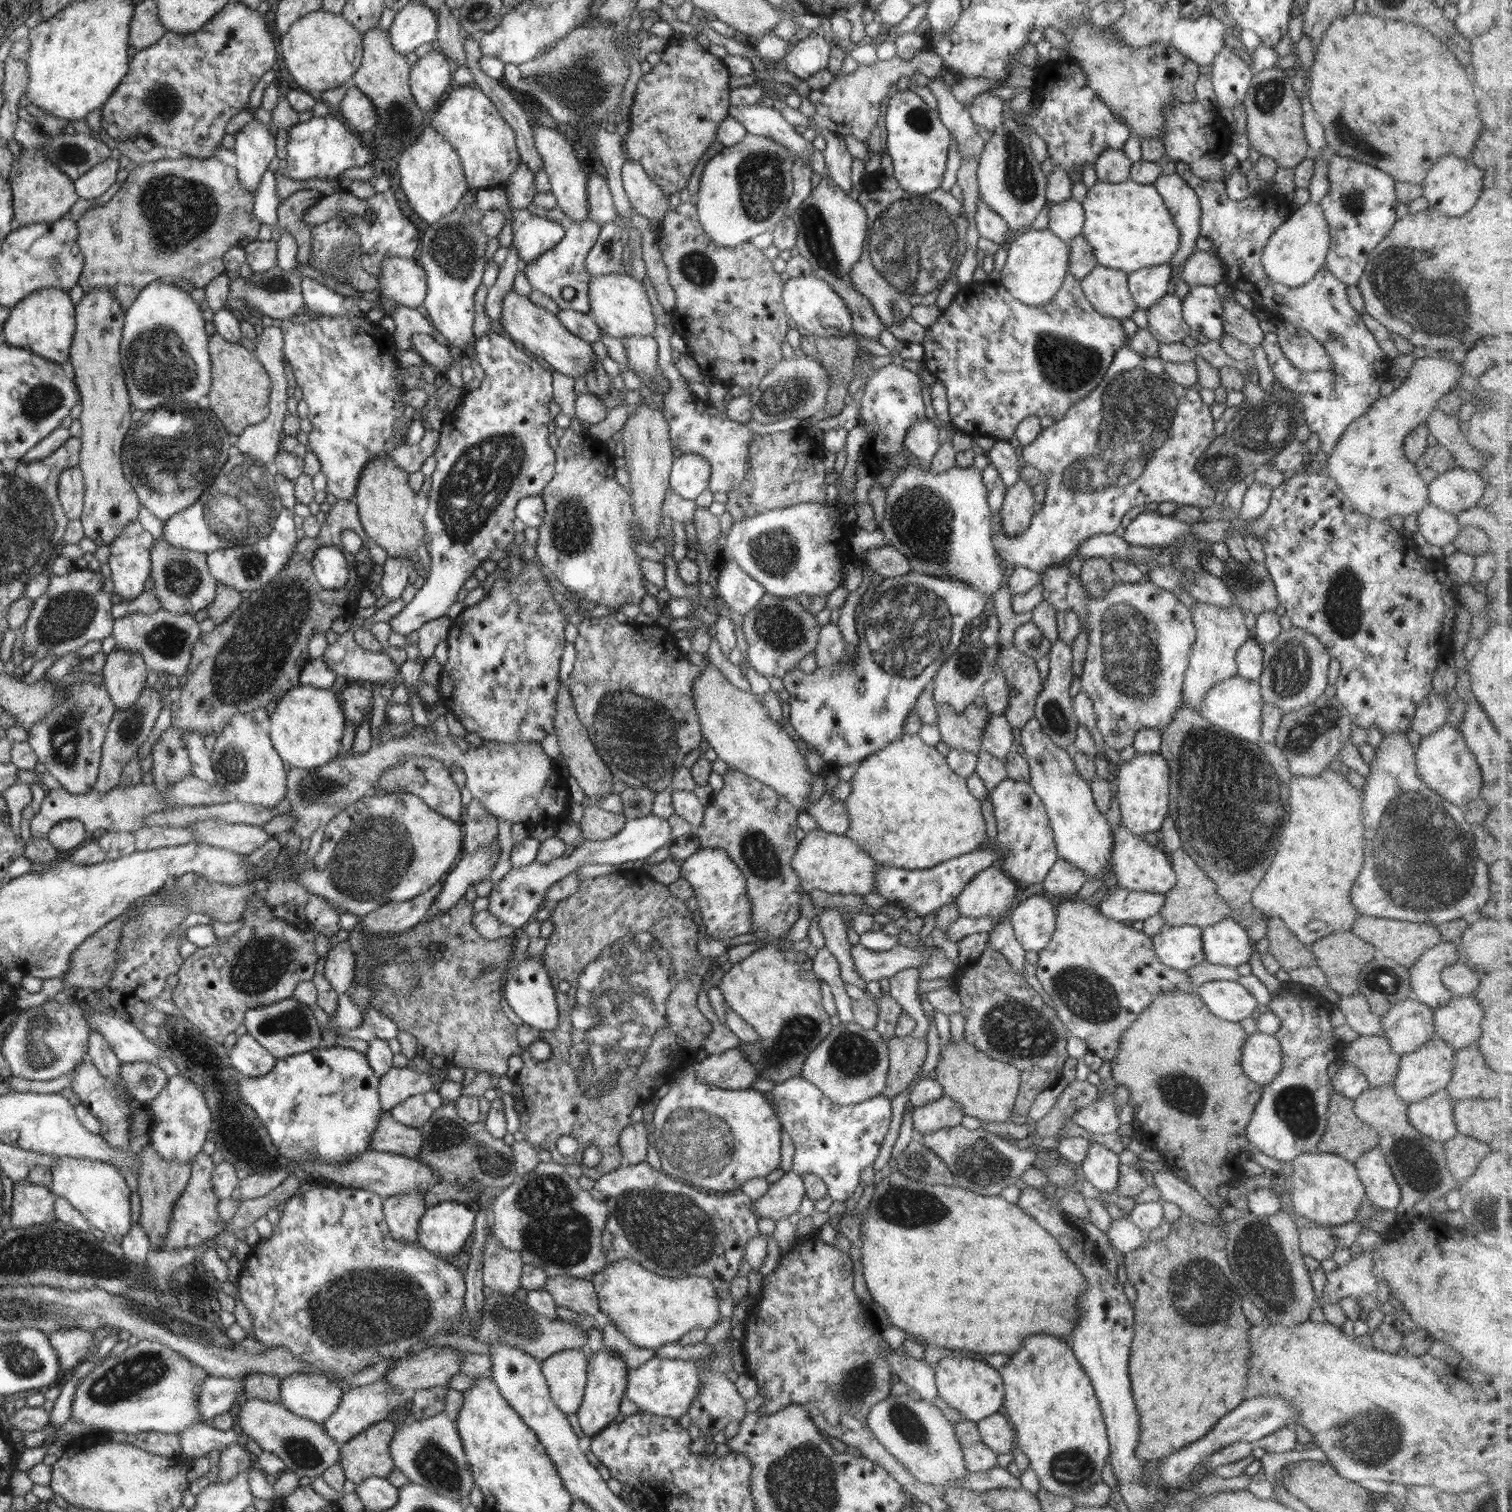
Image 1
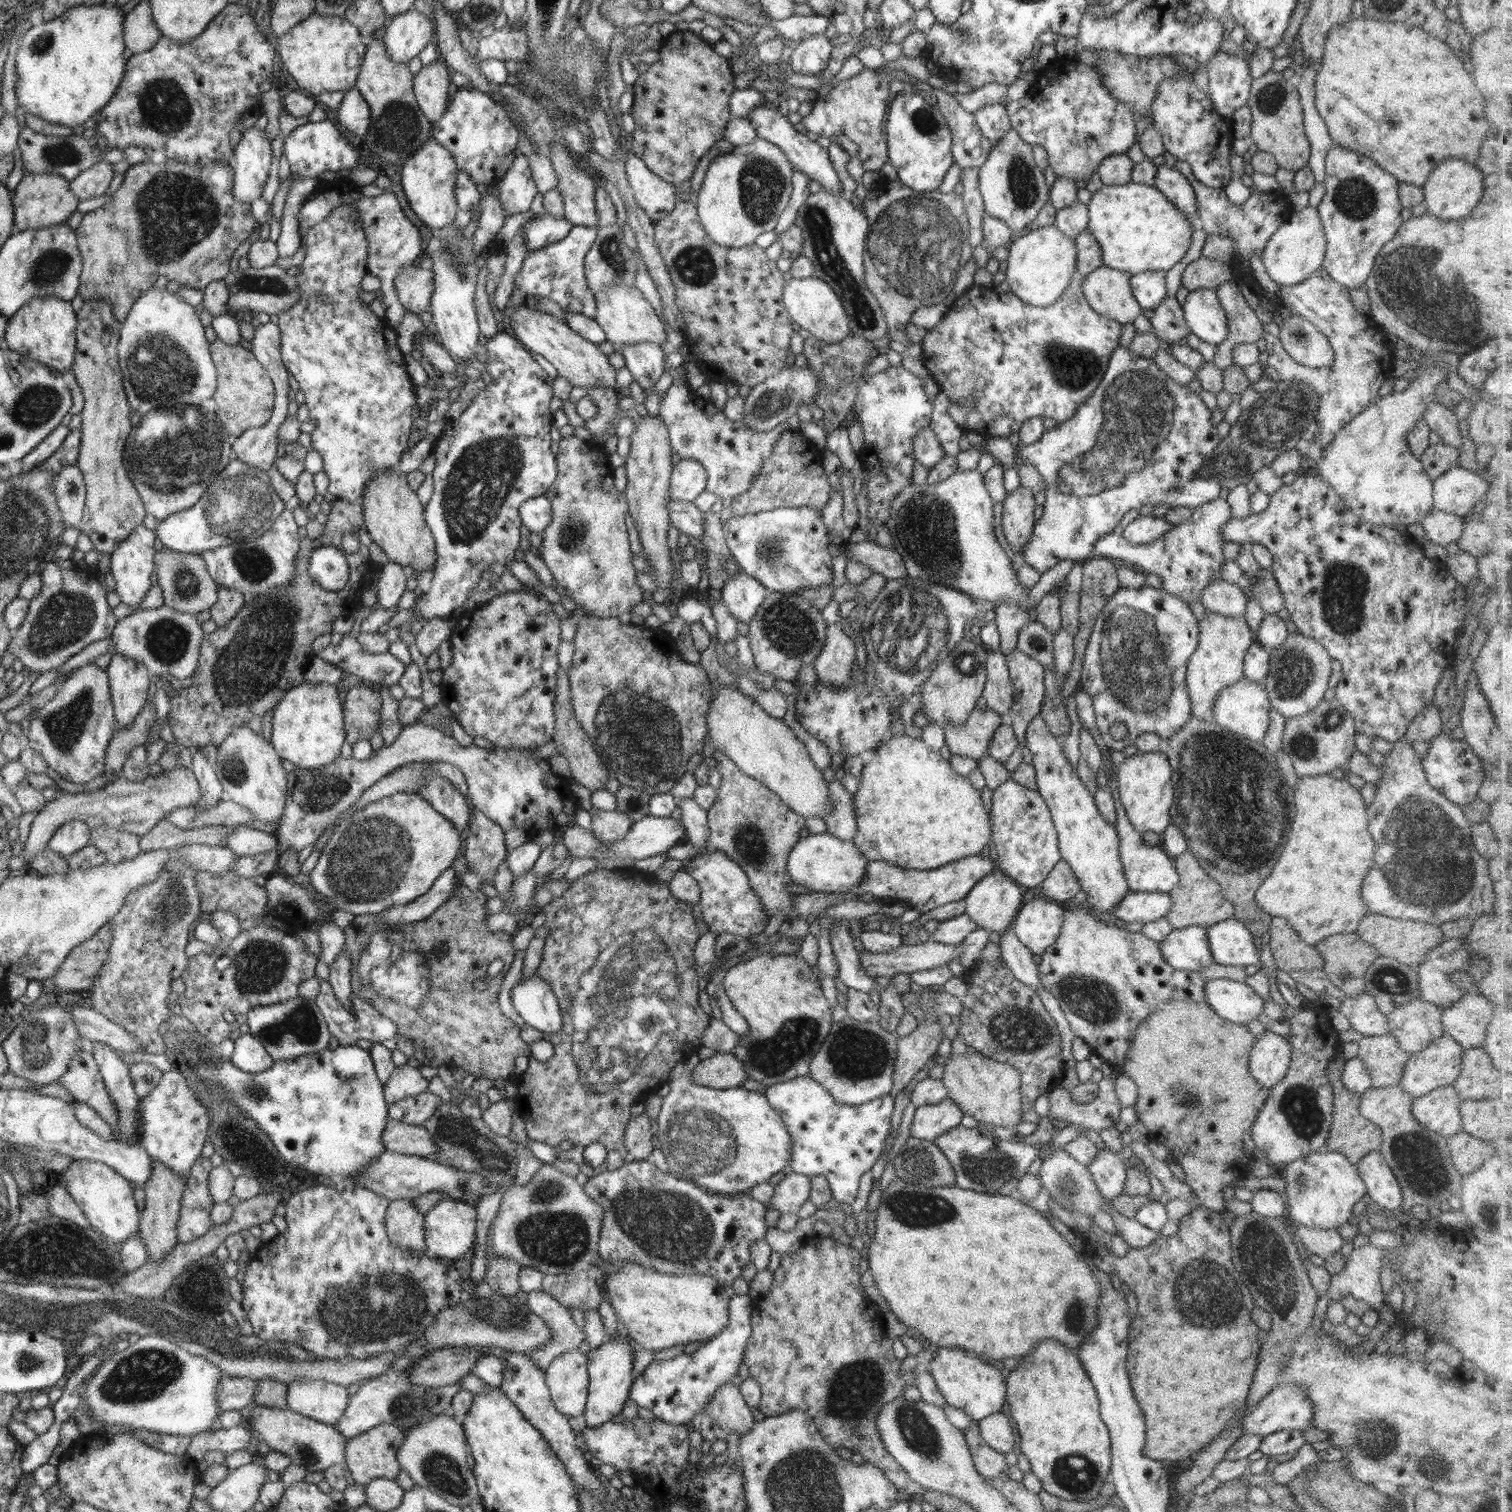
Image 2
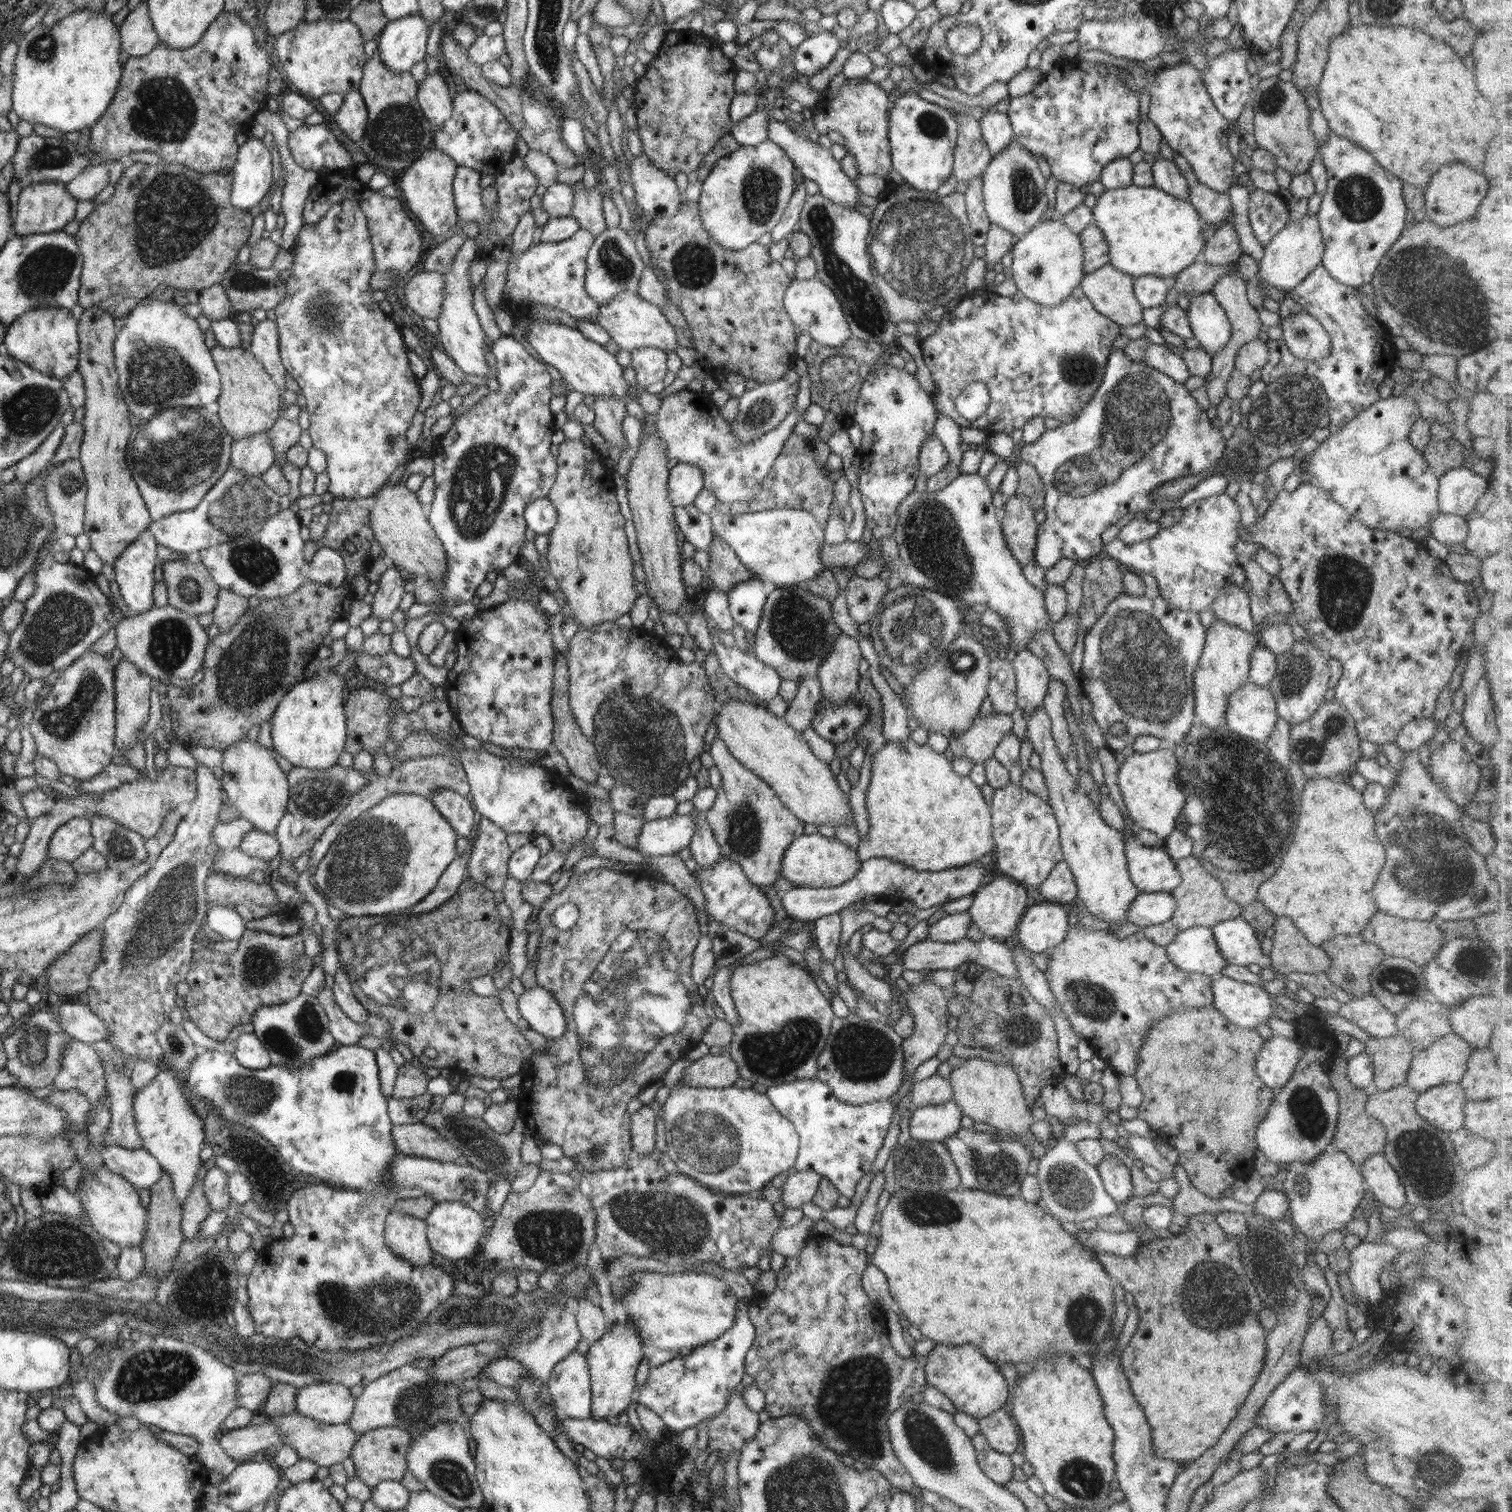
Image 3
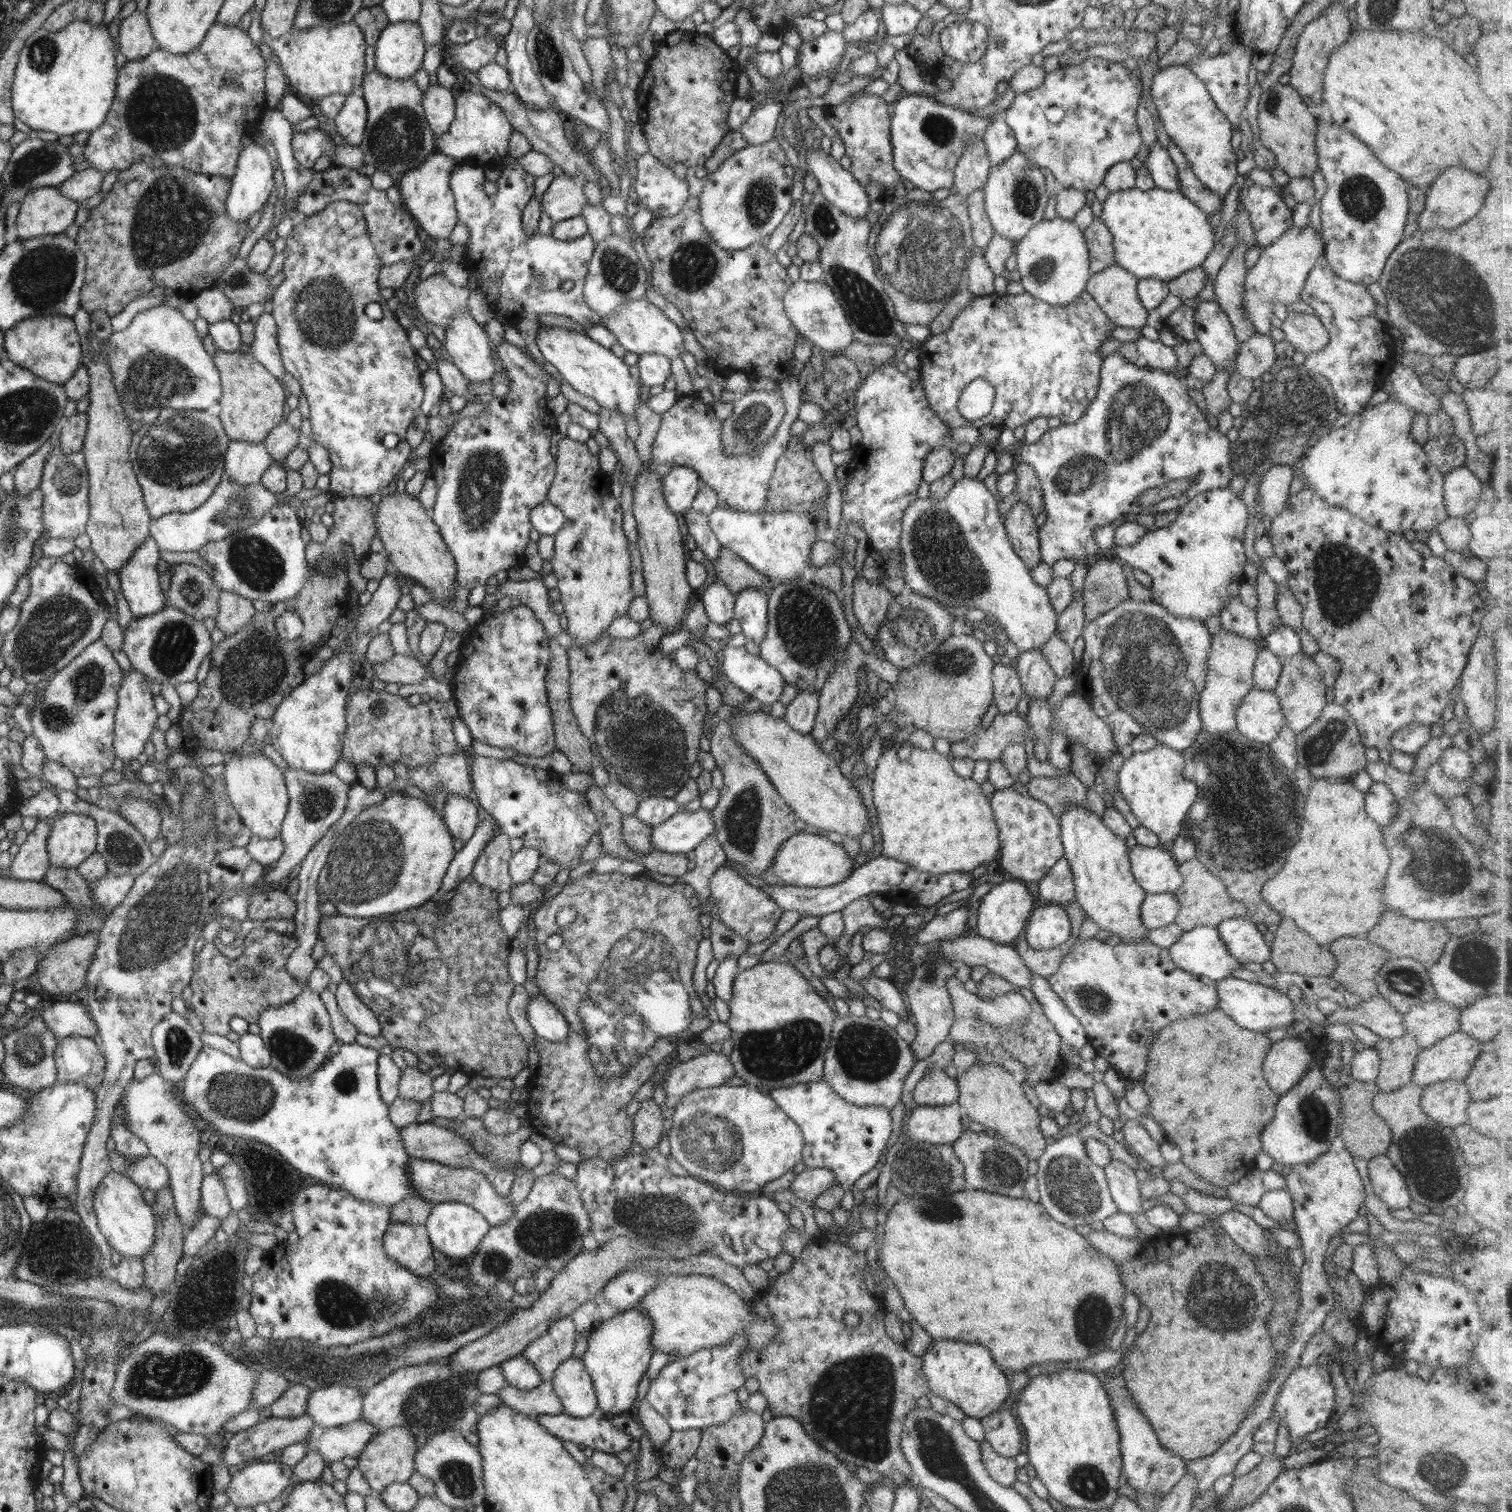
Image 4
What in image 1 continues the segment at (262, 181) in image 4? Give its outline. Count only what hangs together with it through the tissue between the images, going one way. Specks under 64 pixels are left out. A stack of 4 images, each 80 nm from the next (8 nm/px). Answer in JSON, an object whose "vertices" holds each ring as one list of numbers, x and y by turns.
{"vertices":[[258,119,248,121,238,132,235,134,235,147,233,148,236,153,236,166,237,175,243,189,253,196,258,190,262,174,268,170,268,164,272,162,272,158,277,156,275,147,275,136,269,131,269,126,265,125]]}

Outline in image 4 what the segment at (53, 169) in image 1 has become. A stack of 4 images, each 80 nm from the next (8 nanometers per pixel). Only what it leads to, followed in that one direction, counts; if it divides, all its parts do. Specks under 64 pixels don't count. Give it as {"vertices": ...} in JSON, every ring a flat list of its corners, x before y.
{"vertices":[[57,187,30,189,20,205,16,234,20,239,64,234,74,224,78,209,79,204,66,198]]}

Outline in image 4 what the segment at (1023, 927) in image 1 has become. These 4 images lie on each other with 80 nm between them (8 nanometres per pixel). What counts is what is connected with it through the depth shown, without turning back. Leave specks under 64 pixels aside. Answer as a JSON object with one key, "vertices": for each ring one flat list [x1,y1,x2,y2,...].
{"vertices":[[1045,905,1032,910,1022,935,1034,950,1060,946,1074,936,1068,913,1060,905]]}

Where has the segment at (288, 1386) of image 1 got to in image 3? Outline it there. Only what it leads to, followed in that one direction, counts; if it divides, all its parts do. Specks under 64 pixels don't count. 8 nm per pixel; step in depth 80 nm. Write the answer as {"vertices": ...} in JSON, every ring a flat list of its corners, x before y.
{"vertices":[[320,1383,298,1387,295,1410,308,1418,326,1423,345,1423,355,1409,352,1392,337,1383]]}

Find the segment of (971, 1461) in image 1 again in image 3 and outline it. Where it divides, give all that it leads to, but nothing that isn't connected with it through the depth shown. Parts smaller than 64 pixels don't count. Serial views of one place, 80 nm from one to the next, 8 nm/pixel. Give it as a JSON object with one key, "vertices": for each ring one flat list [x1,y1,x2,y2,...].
{"vertices":[[982,1434,971,1437,975,1448,976,1458,984,1474,999,1485,1012,1479,1013,1462,1010,1455,996,1452]]}

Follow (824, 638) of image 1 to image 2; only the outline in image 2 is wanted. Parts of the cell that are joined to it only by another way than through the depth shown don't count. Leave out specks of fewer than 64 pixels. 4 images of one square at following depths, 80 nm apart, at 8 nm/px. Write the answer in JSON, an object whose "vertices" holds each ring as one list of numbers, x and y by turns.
{"vertices":[[835,623,827,626,823,649,812,665,820,680,842,688,853,680,852,664,856,659,854,641]]}

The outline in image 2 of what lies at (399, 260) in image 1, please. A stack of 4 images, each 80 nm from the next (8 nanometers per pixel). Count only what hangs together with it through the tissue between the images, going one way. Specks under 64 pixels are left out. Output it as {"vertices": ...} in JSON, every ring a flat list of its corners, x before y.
{"vertices":[[413,264,404,267,396,275,394,284,396,284,398,299,405,309,416,315,430,312,432,294,436,288,432,268,427,266,419,268]]}

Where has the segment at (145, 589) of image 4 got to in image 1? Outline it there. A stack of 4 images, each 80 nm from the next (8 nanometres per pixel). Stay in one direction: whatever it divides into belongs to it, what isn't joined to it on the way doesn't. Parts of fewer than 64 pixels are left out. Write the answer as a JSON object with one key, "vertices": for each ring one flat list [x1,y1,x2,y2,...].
{"vertices":[[138,519,129,522,112,541,108,564,112,571,113,591,116,595,121,596,122,601,128,600,132,602,139,594,142,594,145,582,150,578,151,574,149,552,154,541,152,534,140,525]]}

